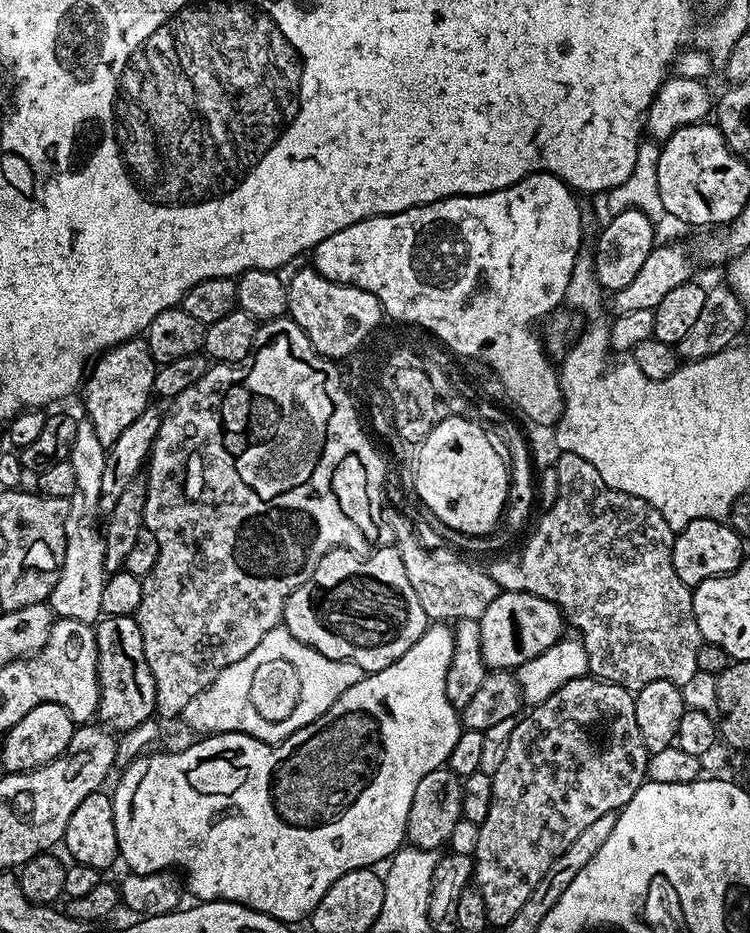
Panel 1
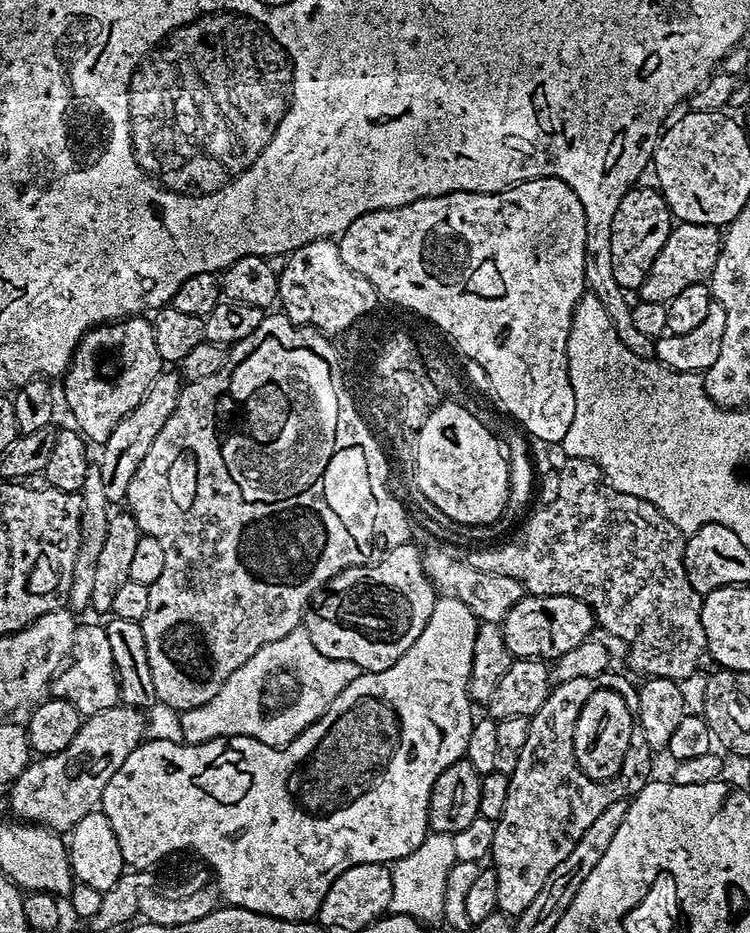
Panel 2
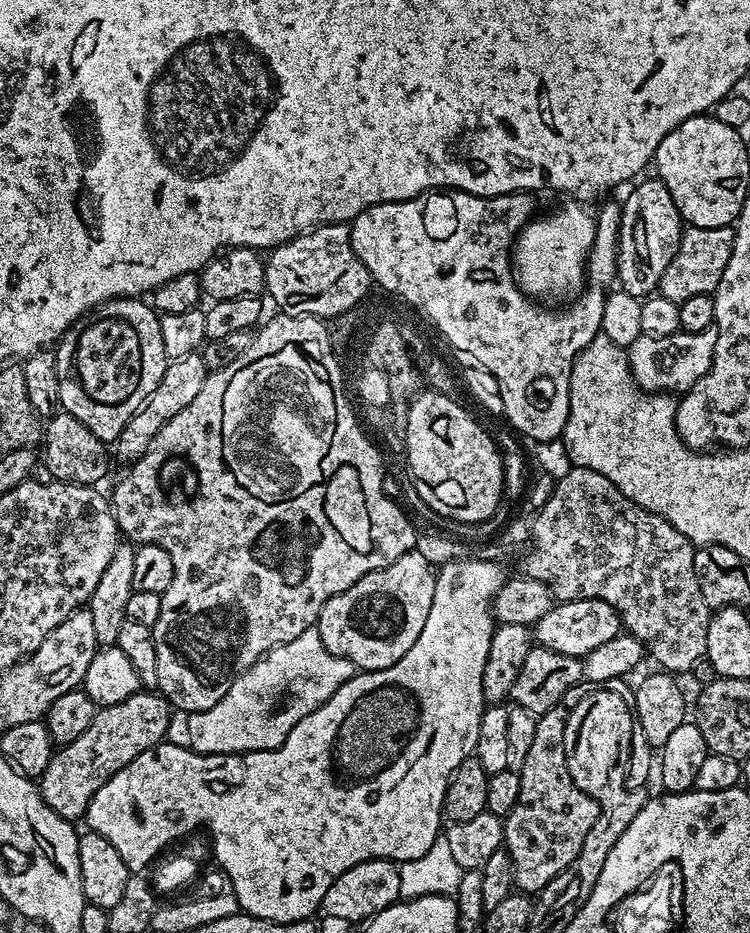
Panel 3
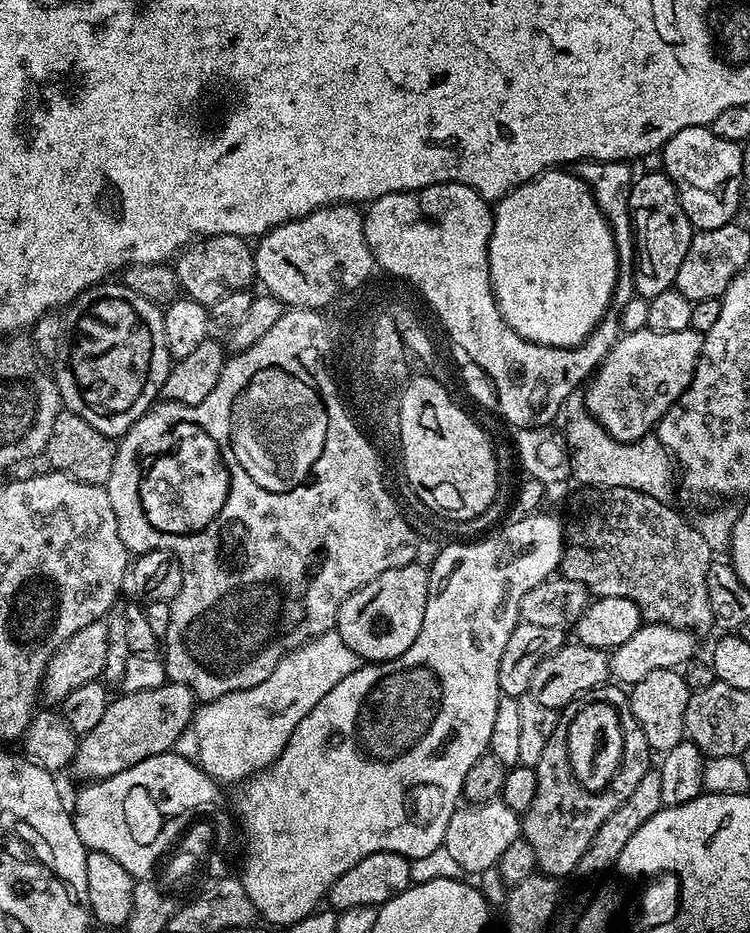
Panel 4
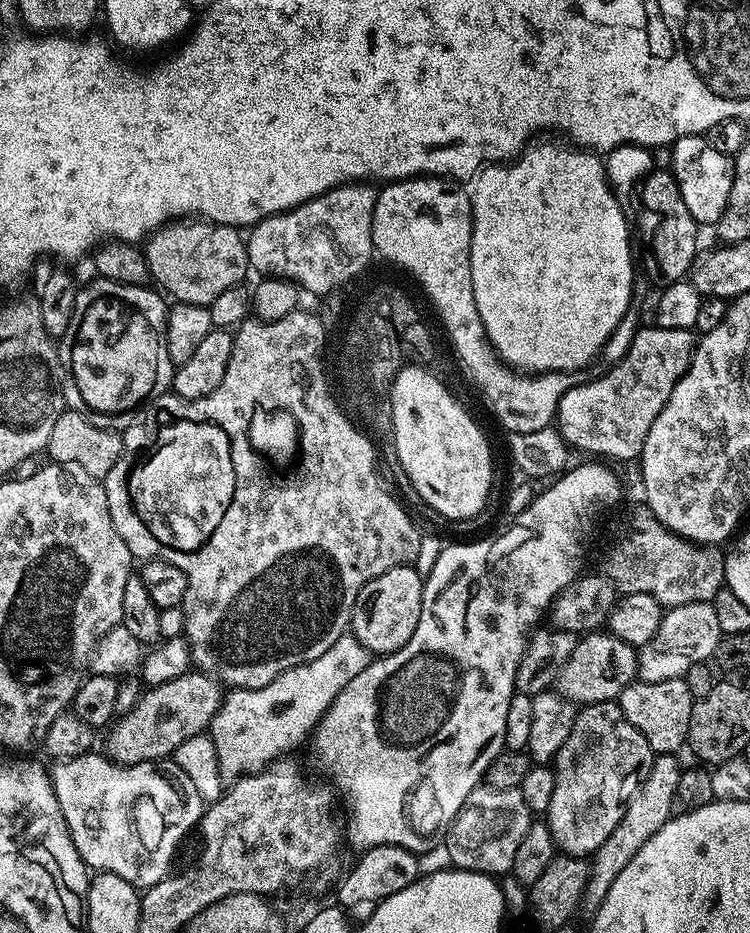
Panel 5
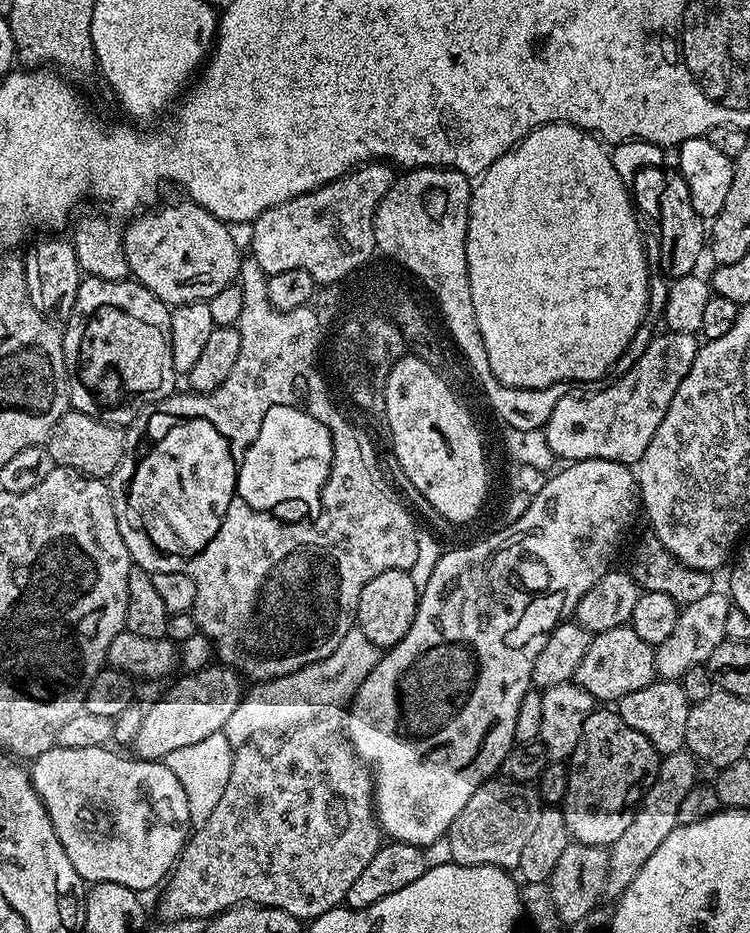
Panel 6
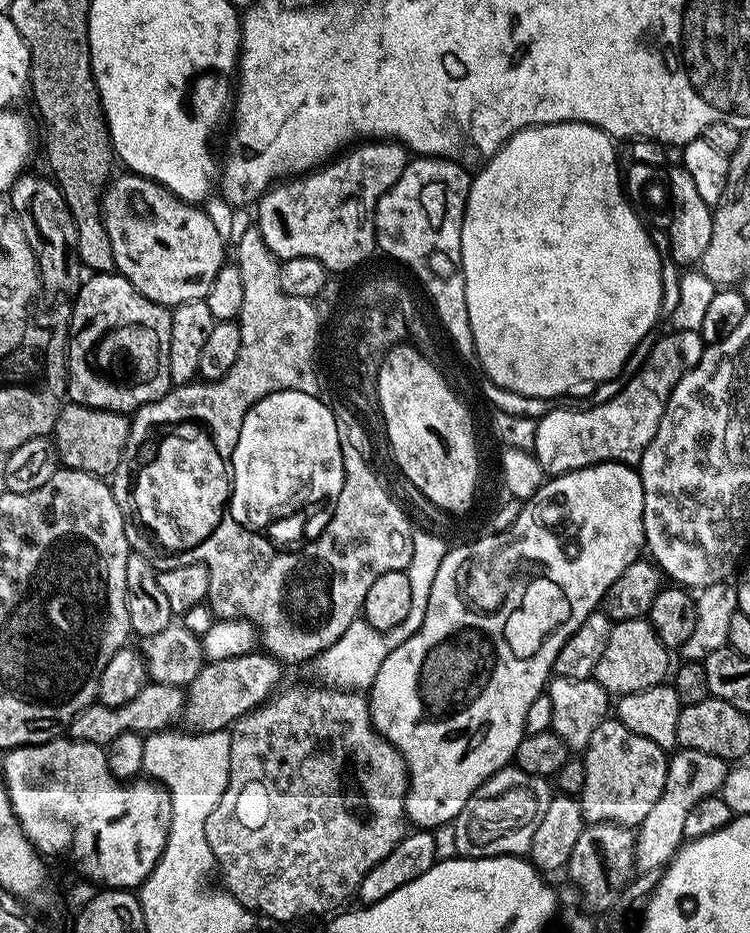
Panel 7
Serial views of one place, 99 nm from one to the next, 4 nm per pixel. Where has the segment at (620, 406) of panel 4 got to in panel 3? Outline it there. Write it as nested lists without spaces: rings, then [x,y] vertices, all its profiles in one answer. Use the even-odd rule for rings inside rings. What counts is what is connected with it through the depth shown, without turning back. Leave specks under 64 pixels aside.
[[[713,326],[697,332],[683,330],[654,338],[640,335],[632,345],[626,349],[628,365],[636,385],[645,392],[662,392],[665,394],[683,394],[698,382],[698,378],[705,376],[710,370],[714,358],[714,342],[718,342],[718,330]]]

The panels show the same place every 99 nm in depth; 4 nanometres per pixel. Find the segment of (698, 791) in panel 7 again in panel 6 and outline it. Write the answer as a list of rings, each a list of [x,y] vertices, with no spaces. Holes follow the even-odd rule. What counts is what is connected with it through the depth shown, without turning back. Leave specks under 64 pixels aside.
[[[681,750],[663,757],[660,769],[653,784],[648,785],[644,799],[634,814],[634,822],[608,848],[608,881],[604,887],[604,895],[608,898],[619,898],[626,886],[634,883],[634,874],[646,866],[646,858],[662,846],[666,834],[670,834],[679,825],[678,808],[682,798],[686,798],[692,787],[698,783],[696,777],[698,761],[691,752]]]

